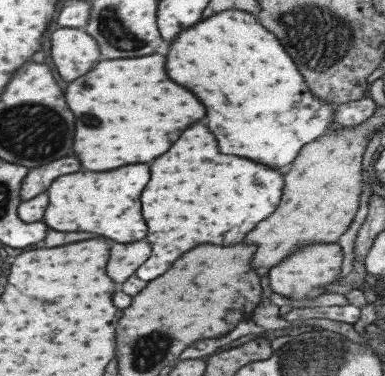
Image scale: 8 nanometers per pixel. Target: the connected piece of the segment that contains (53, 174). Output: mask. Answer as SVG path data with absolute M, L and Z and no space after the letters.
M65 157L65 159L59 159L59 161L53 161L53 163L47 163L39 169L31 169L29 175L25 177L23 181L23 187L21 187L21 197L23 199L33 199L37 197L39 193L47 191L49 185L61 177L61 175L69 175L69 173L75 173L81 169L81 163L77 157Z

